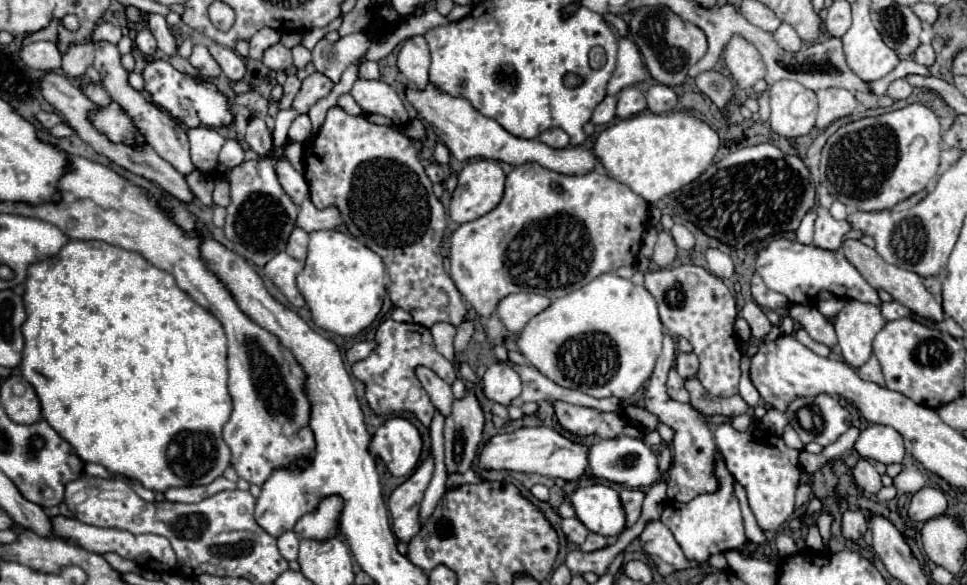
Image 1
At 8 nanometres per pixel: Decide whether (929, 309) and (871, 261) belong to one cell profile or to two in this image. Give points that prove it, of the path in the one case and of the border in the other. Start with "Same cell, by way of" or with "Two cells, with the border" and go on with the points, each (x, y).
Same cell, by way of (927, 310), (891, 279)

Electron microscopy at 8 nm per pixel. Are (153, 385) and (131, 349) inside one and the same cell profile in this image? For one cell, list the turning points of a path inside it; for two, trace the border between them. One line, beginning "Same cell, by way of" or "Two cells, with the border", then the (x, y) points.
Same cell, by way of (141, 369)

